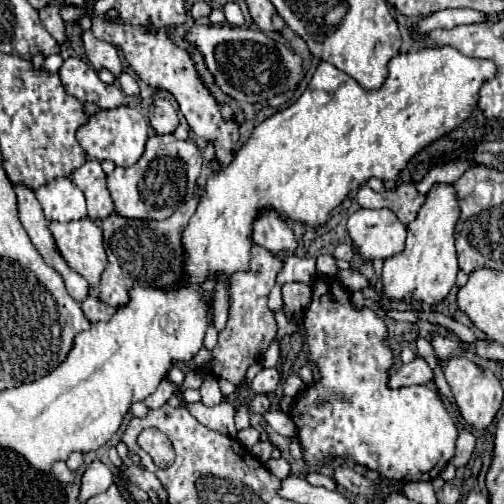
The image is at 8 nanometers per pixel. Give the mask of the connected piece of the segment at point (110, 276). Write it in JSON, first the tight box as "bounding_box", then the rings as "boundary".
{"bounding_box":[88,188,202,308],"boundary":[[[198,188],[196,196],[182,204],[168,220],[128,220],[118,214],[110,214],[106,220],[100,222],[104,232],[104,248],[108,256],[108,264],[102,272],[100,284],[90,286],[88,294],[102,300],[104,304],[116,308],[128,302],[128,288],[130,286],[156,286],[168,288],[178,284],[182,278],[182,262],[184,250],[180,244],[180,232],[188,224],[190,216],[198,206],[198,198],[202,188]]]}

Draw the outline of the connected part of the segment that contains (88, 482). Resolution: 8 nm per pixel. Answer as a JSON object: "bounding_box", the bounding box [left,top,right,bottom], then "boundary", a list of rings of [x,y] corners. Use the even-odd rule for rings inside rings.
{"bounding_box":[80,462,114,502],"boundary":[[[92,462],[84,476],[82,476],[82,486],[80,486],[80,502],[86,502],[90,496],[96,496],[104,492],[110,484],[114,482],[112,470],[104,466],[102,462]]]}

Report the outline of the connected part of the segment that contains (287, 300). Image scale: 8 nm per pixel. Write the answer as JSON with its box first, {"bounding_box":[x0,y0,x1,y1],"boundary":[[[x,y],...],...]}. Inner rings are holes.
{"bounding_box":[282,282,312,312],"boundary":[[[288,282],[282,286],[282,298],[284,298],[284,308],[286,312],[300,312],[306,310],[310,300],[312,300],[312,290],[308,284],[298,284],[298,282]]]}

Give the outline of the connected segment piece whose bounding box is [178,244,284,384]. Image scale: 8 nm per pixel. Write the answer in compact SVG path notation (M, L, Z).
M254 244L252 246L252 262L248 272L236 272L232 276L232 286L228 290L230 298L230 310L228 310L228 324L226 328L218 334L218 344L212 352L200 350L190 362L178 364L182 370L194 370L196 366L206 366L212 370L214 376L226 378L232 384L240 384L248 366L258 362L264 354L264 350L270 346L270 342L276 336L276 320L272 310L268 308L268 294L274 286L276 274L282 270L284 262L276 256L272 256L266 248Z

